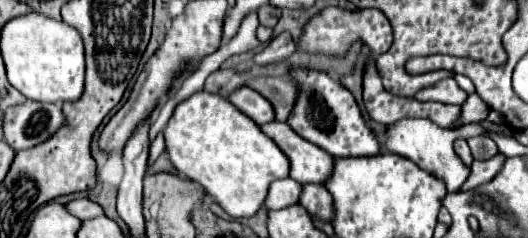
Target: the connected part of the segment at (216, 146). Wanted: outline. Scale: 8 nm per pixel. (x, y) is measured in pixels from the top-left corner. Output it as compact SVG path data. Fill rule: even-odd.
M202 90L180 102L164 128L164 138L174 168L182 176L202 184L206 194L214 196L234 218L254 216L264 206L270 184L290 176L290 162L278 144L252 118L218 94Z

